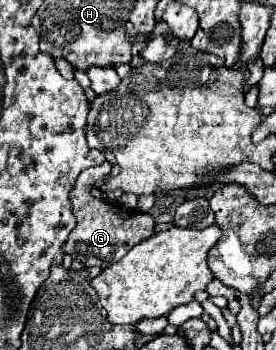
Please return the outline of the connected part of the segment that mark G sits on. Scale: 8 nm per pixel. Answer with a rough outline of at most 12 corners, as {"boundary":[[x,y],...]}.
{"boundary":[[110,163],[86,169],[70,193],[78,223],[64,253],[86,267],[120,261],[154,233],[148,213],[92,195]]}

